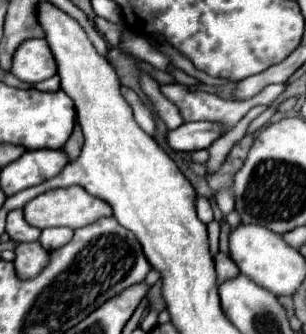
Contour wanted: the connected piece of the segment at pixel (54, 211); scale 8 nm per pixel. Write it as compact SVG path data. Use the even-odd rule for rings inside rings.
M68 186L68 188L56 188L50 192L44 192L44 194L36 196L34 200L30 200L24 206L24 216L26 216L28 224L32 224L40 230L52 228L52 226L68 226L68 228L76 230L98 218L112 216L112 206L96 196L90 196L82 186Z

